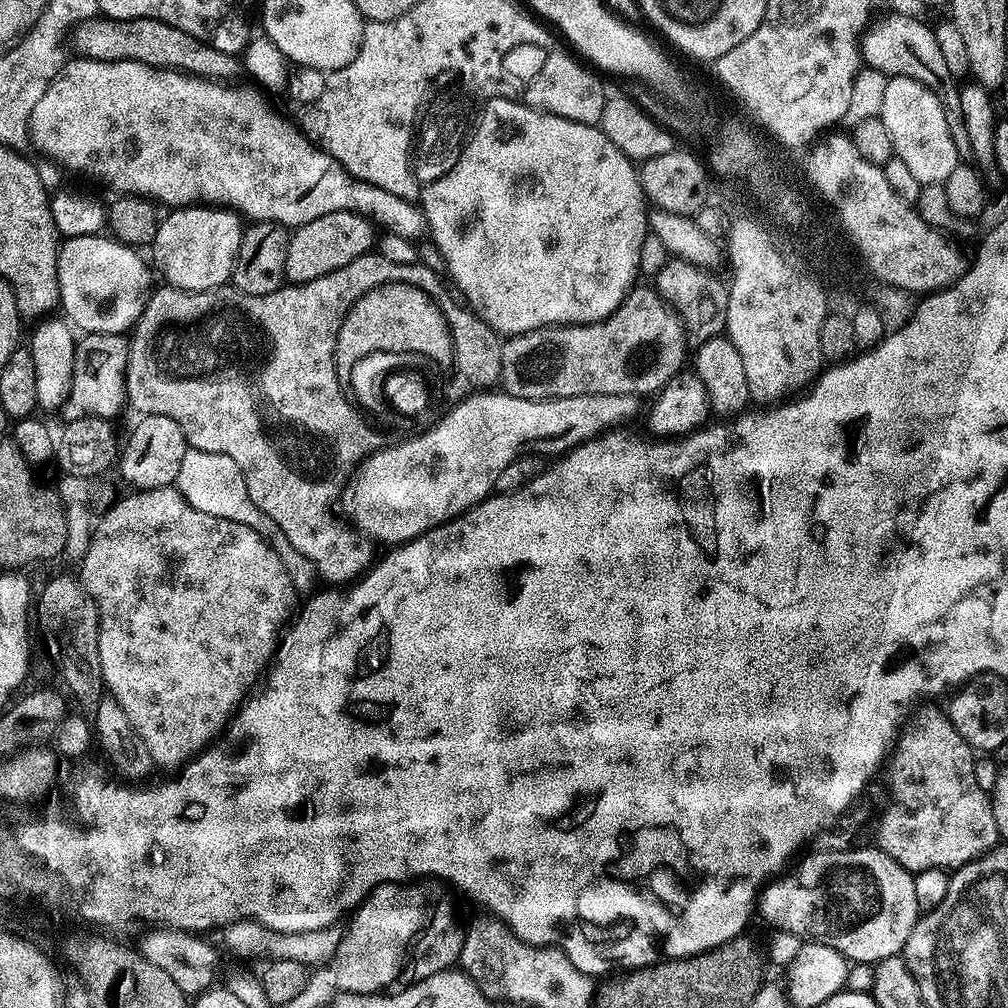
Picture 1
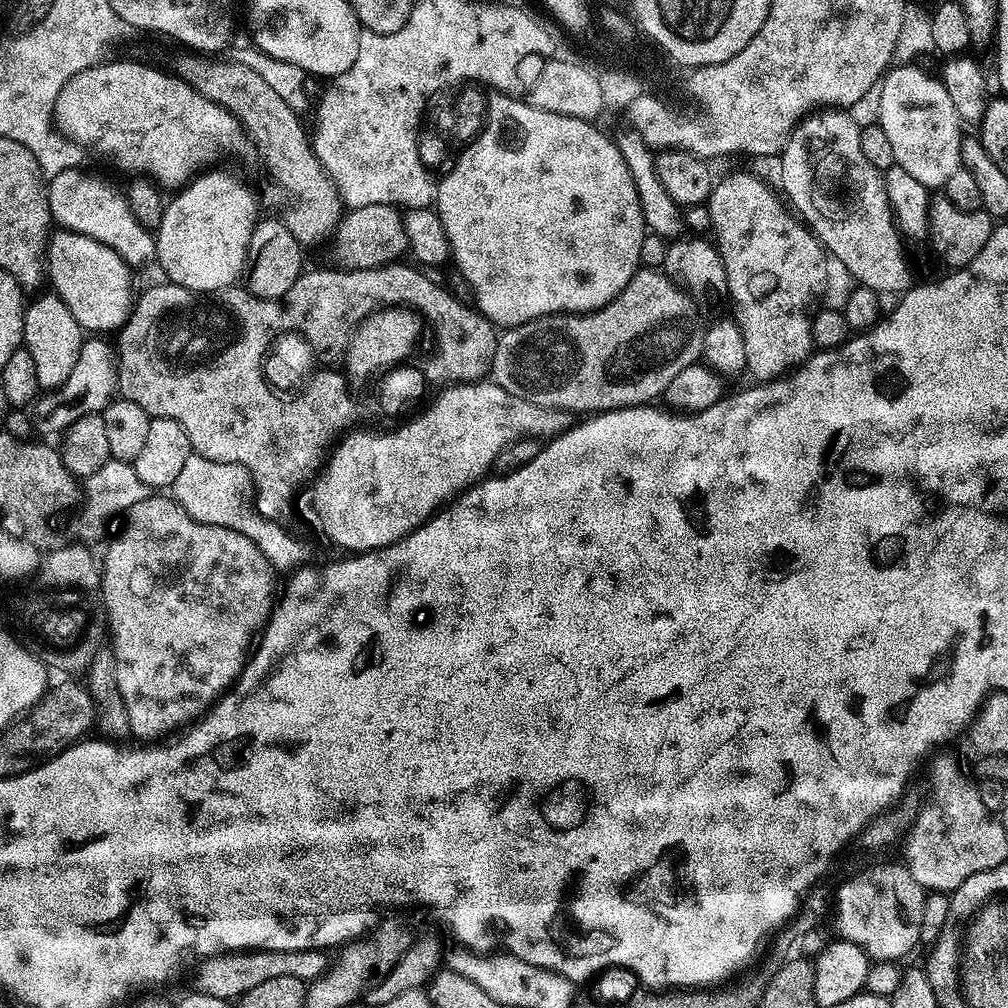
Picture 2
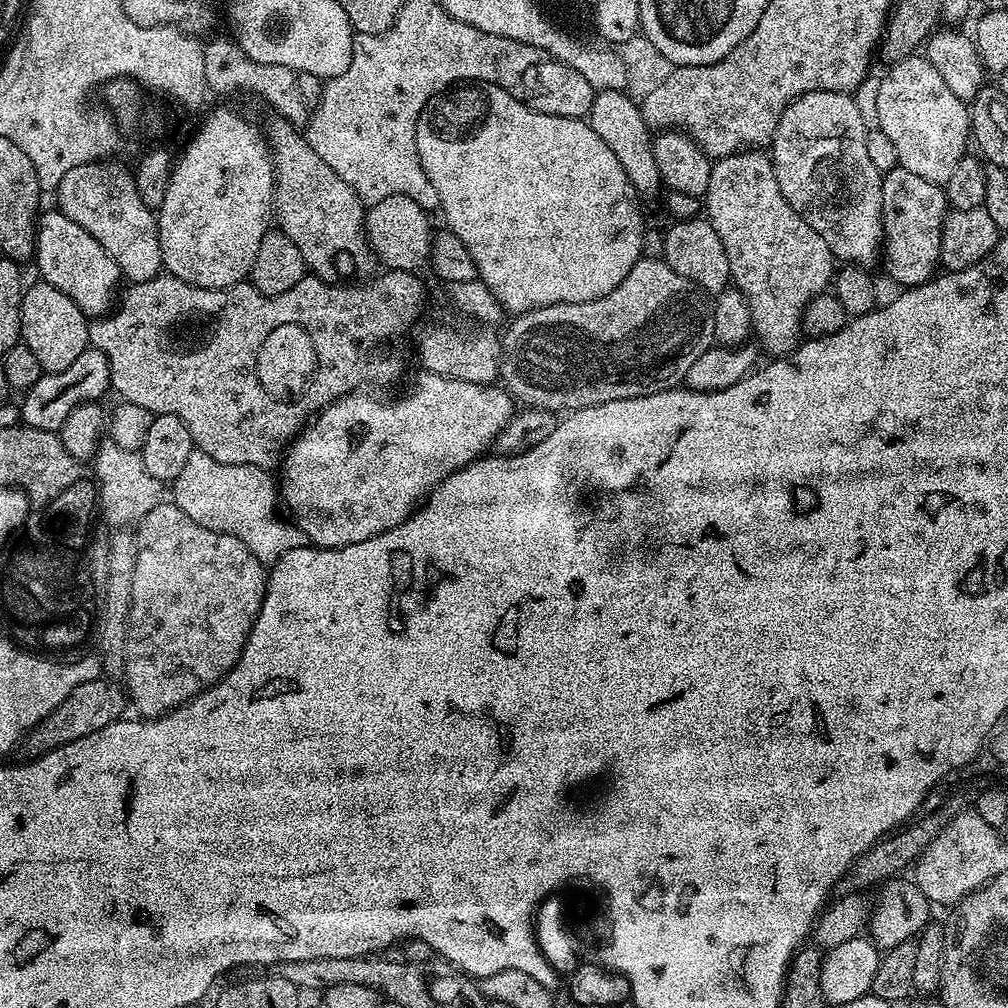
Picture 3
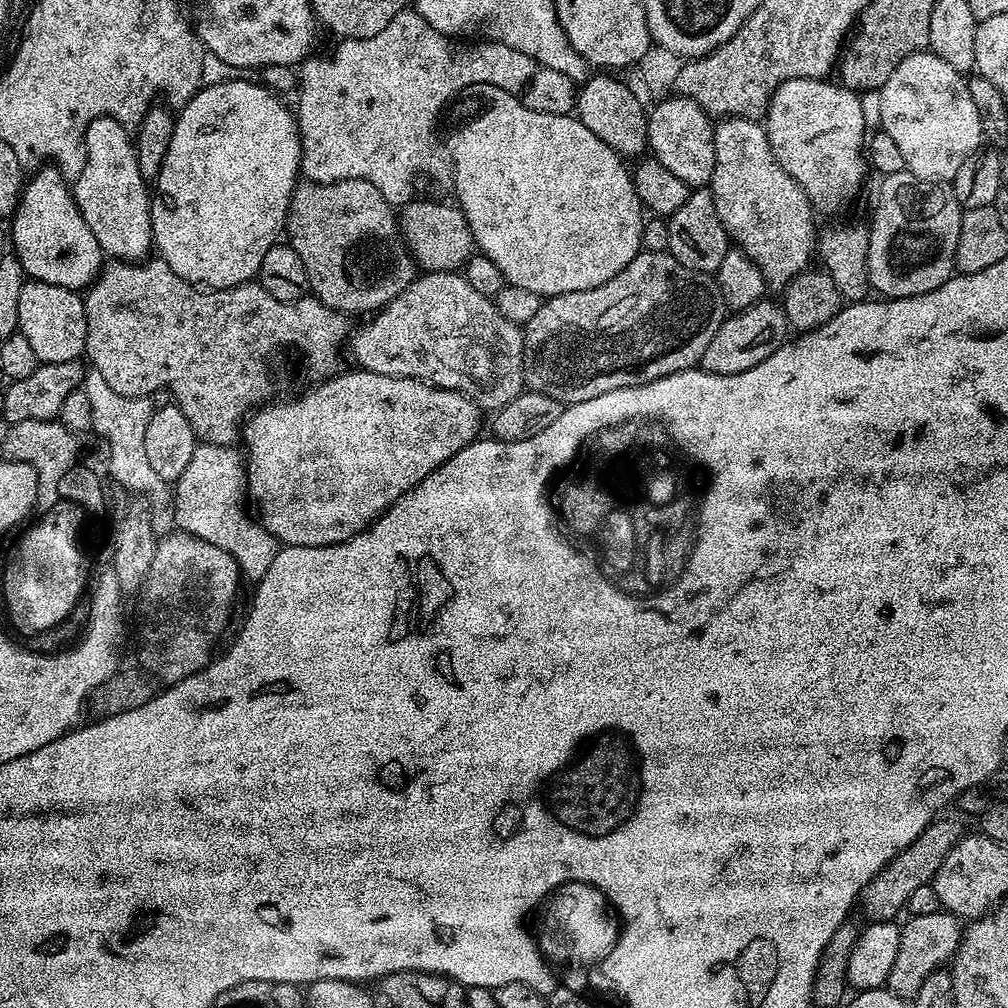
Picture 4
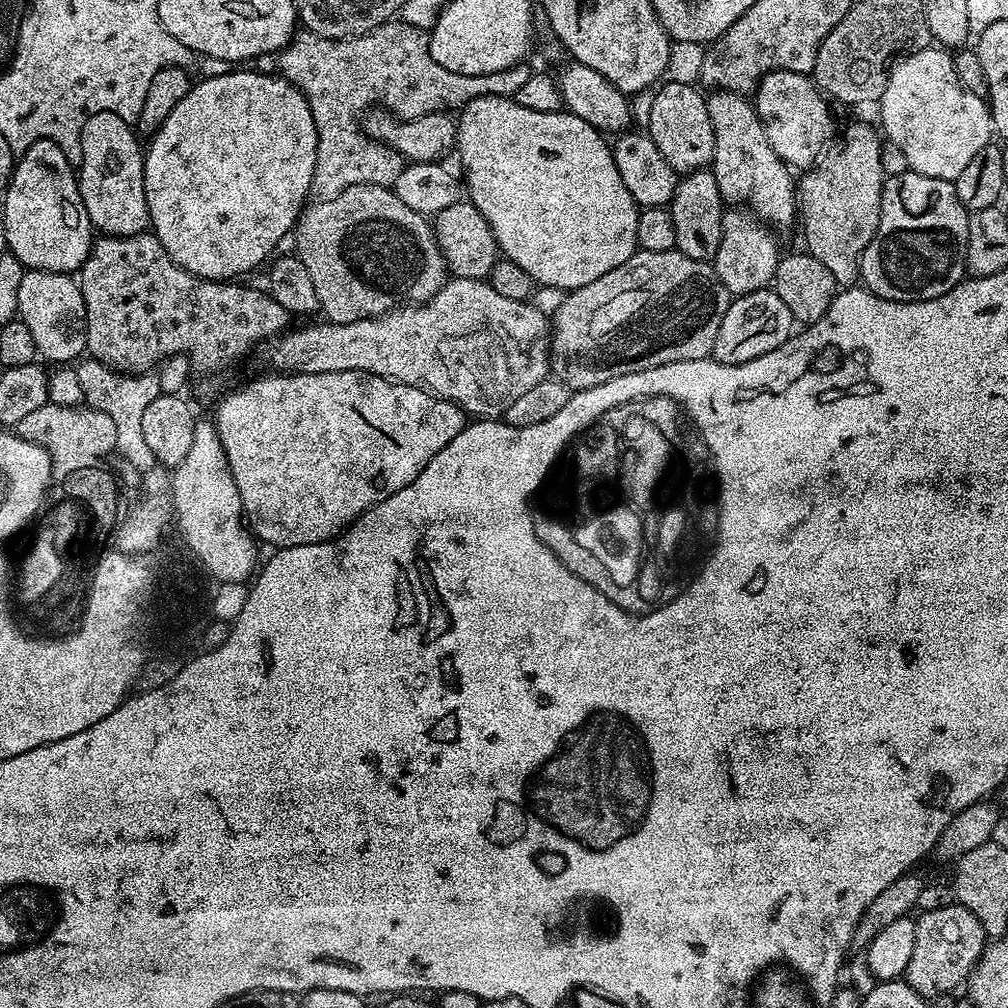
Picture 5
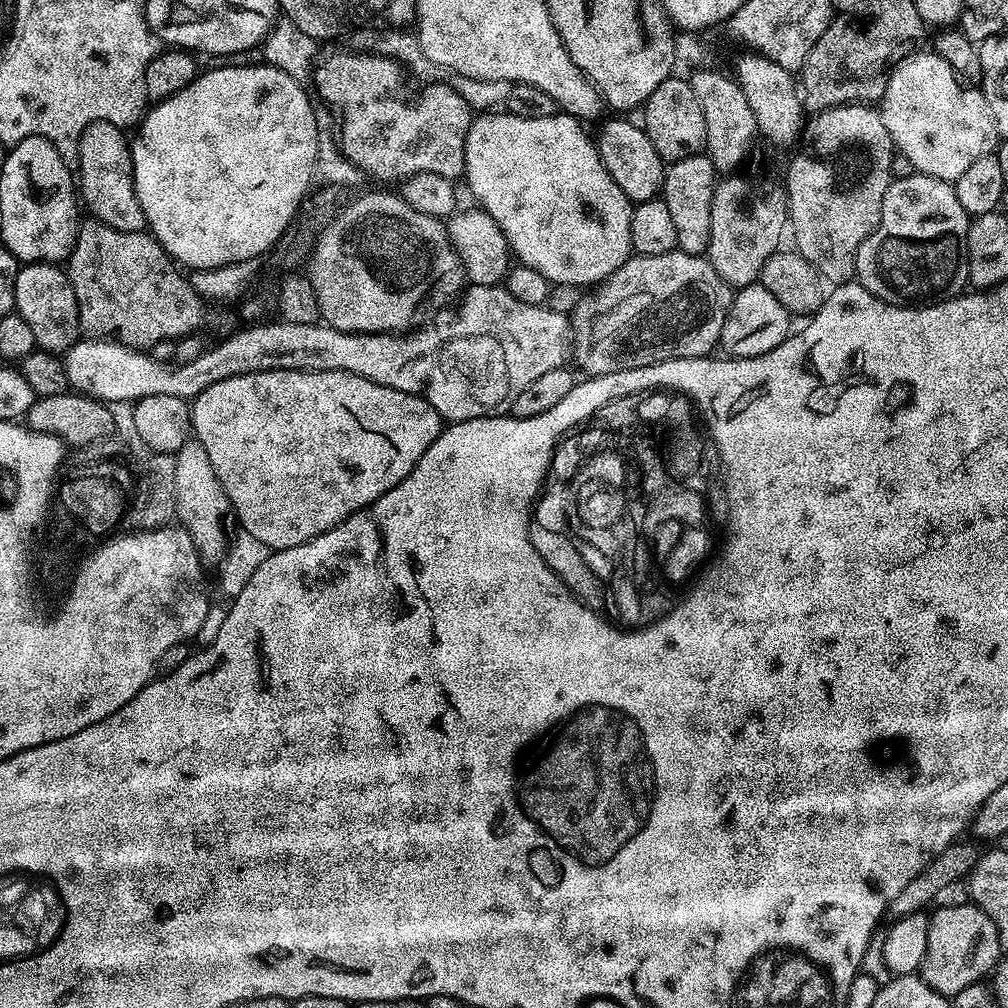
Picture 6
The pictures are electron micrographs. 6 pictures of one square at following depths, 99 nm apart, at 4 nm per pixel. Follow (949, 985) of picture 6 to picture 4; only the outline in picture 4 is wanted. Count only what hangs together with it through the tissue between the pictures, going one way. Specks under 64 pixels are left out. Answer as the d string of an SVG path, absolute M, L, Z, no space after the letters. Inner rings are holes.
M937 910L921 916L913 915L912 921L903 925L898 948L898 959L888 975L887 989L903 1000L913 1001L922 990L922 982L930 978L941 966L947 965L960 948L962 920L953 912ZM945 963L945 964L944 964Z

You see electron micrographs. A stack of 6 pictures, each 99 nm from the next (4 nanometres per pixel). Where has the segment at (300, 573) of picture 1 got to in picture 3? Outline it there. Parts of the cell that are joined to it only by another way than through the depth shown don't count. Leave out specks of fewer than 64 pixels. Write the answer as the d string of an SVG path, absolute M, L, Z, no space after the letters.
M194 450L190 458L186 458L186 466L182 466L182 474L171 485L170 496L174 503L181 508L198 526L206 526L215 532L230 534L238 538L259 558L260 563L265 566L275 564L282 554L286 554L295 548L303 548L306 537L301 528L287 519L279 520L276 517L276 500L278 501L278 484L275 479L268 477L269 473L258 466L249 464L227 464L210 458L210 454Z

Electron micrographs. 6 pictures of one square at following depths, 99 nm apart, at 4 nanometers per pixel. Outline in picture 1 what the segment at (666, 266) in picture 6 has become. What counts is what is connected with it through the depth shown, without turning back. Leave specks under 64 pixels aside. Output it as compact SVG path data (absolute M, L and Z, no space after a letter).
M633 287L614 314L593 324L561 324L539 328L521 336L509 336L500 345L502 350L503 391L518 398L553 400L594 394L630 394L643 397L644 392L659 393L681 371L684 364L684 325L671 307L661 298L655 287Z

